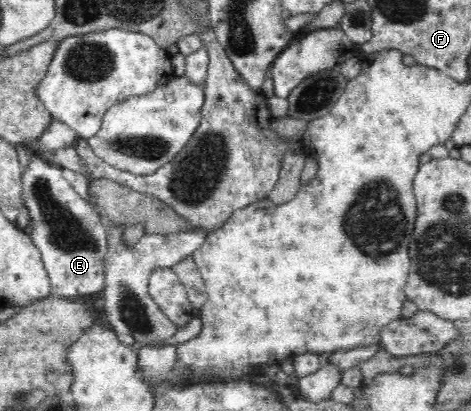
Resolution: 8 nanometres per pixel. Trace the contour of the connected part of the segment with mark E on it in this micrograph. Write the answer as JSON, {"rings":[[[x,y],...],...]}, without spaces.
{"rings":[[[35,152],[30,153],[22,180],[22,203],[29,209],[34,226],[30,237],[48,270],[50,294],[66,299],[86,299],[101,294],[105,286],[105,256],[108,254],[109,239],[107,227],[93,204],[72,188],[59,165],[46,161]]]}

